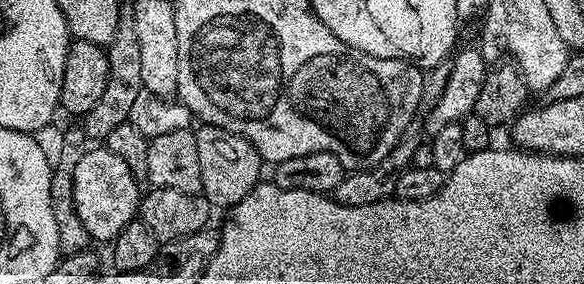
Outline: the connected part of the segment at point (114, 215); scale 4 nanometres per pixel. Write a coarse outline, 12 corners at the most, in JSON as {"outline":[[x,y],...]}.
{"outline":[[88,148],[71,198],[88,238],[136,220],[140,182],[125,159]]}

